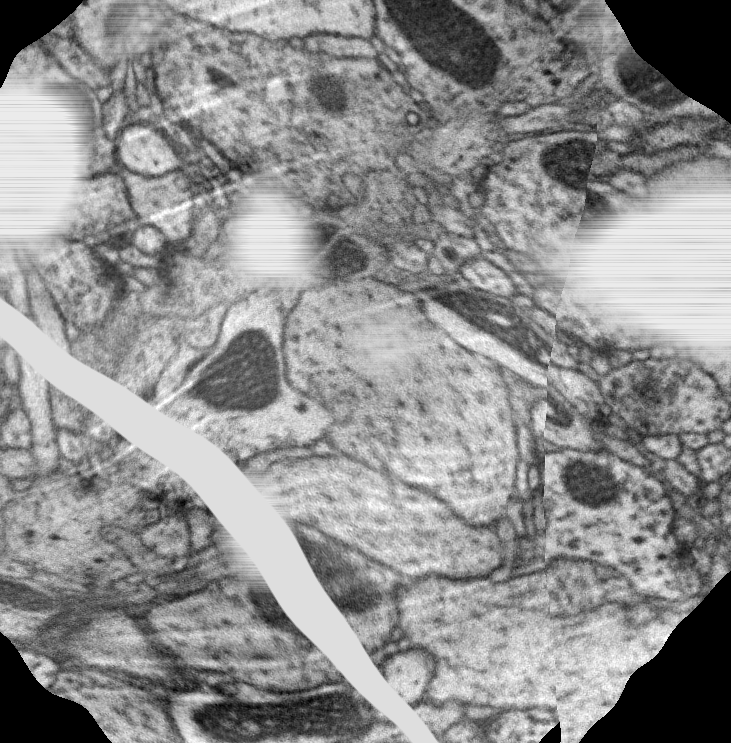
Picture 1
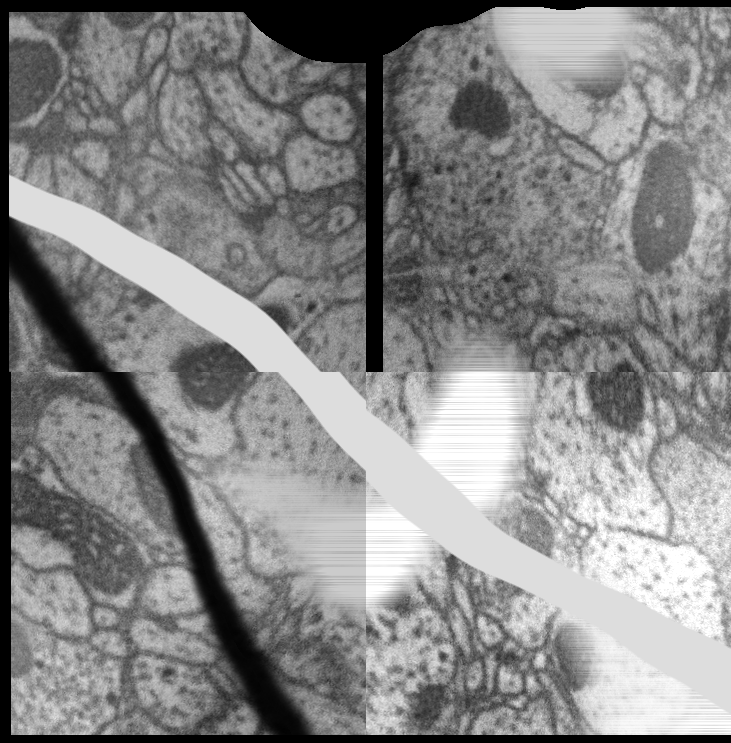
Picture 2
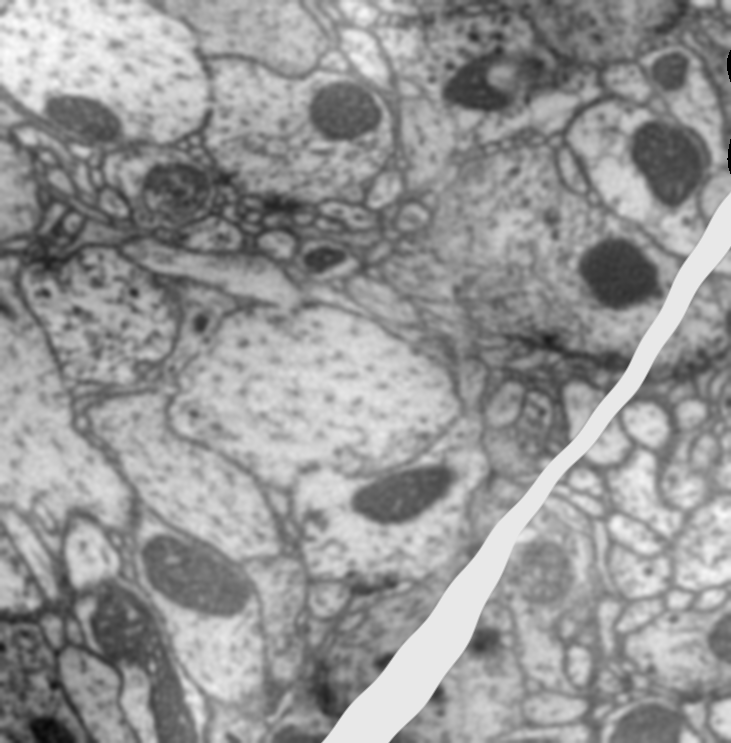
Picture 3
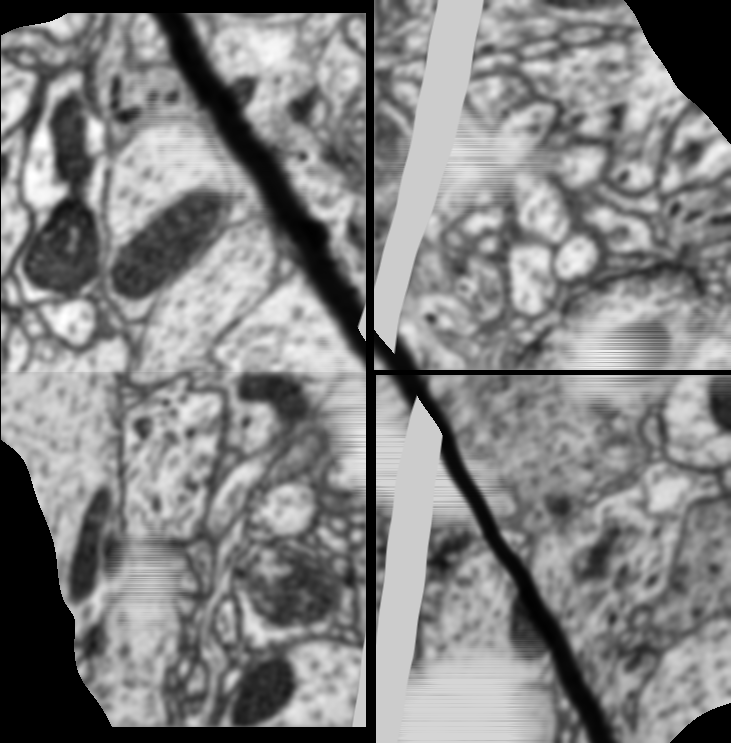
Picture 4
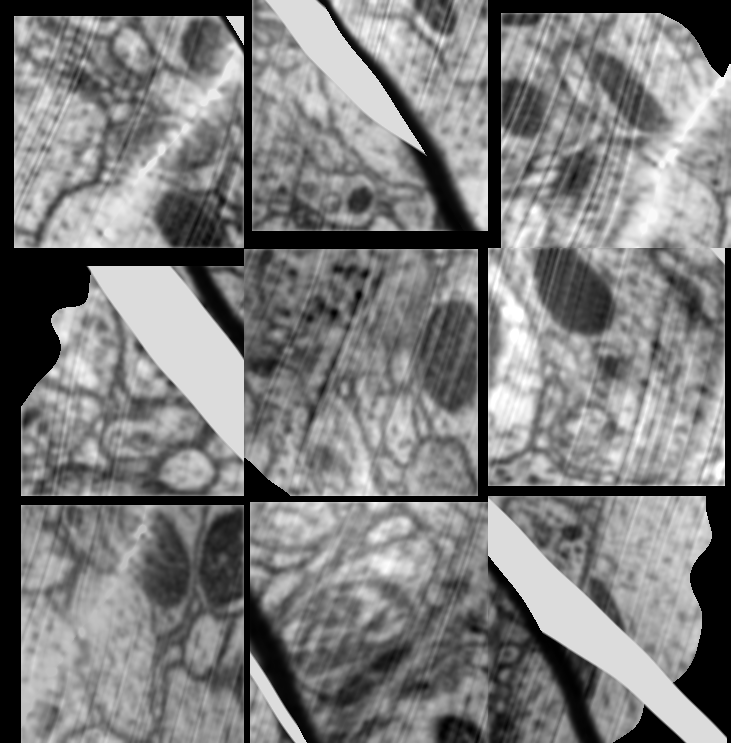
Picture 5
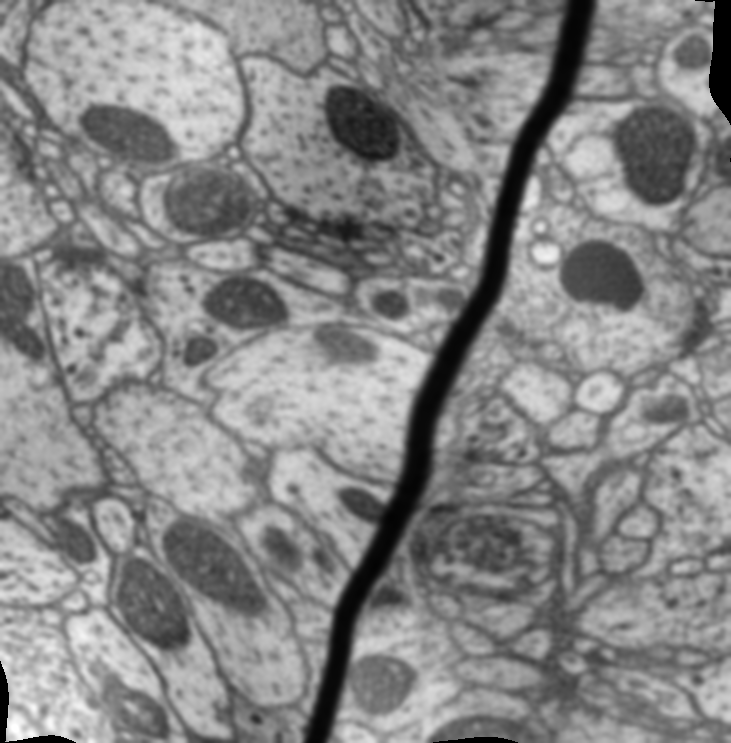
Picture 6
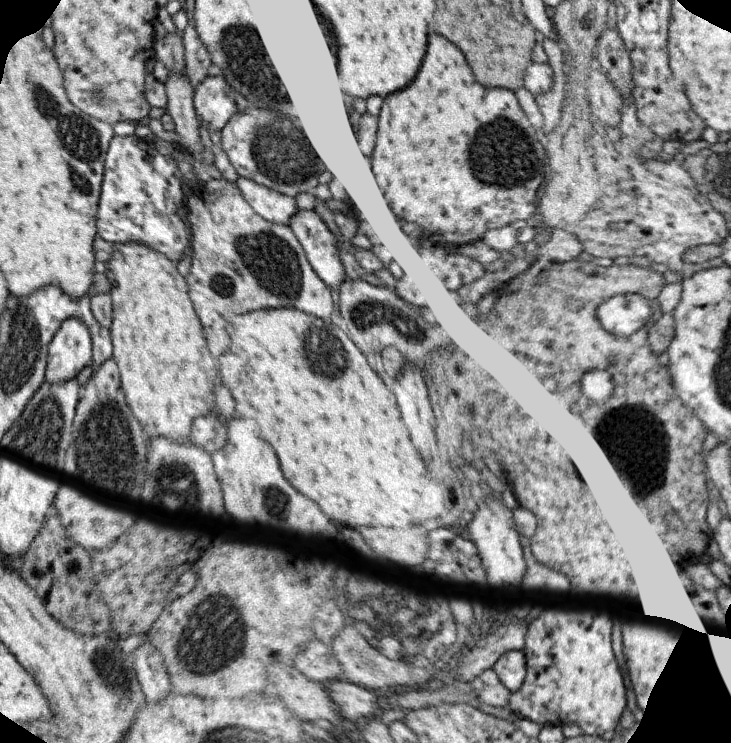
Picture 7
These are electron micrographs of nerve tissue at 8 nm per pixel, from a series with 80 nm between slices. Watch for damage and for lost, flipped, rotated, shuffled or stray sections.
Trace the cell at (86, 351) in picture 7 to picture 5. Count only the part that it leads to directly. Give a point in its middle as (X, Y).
(202, 650)

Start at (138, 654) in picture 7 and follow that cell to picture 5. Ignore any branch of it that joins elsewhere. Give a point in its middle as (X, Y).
(575, 74)

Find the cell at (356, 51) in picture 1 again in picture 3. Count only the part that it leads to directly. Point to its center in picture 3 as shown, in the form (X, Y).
(572, 175)

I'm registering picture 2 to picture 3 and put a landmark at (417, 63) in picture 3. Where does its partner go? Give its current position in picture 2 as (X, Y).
(677, 314)

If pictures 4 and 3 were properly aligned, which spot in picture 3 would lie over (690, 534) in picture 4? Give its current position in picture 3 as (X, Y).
(550, 49)

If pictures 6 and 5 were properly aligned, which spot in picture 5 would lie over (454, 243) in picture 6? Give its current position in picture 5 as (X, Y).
(263, 226)

